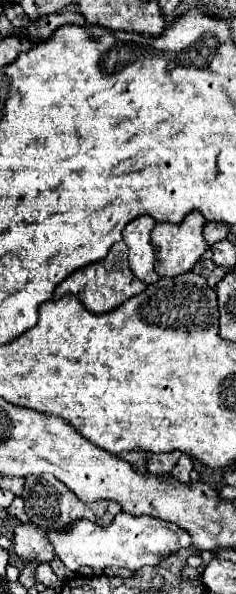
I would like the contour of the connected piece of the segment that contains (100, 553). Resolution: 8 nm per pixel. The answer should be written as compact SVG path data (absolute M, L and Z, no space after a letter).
M119 512L111 522L111 526L107 528L101 528L89 520L79 520L69 530L47 532L47 536L55 546L55 554L73 572L77 572L81 566L91 566L91 568L113 566L113 568L139 570L143 566L155 566L163 558L193 544L191 536L175 524L151 516L131 516L125 512Z

